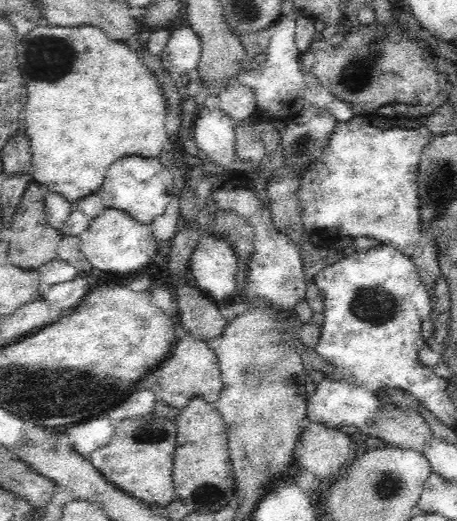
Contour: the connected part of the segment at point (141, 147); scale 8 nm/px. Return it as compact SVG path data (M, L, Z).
M38 24L17 42L16 59L28 94L22 125L31 144L30 175L45 191L56 192L73 203L102 186L106 171L116 159L128 155L156 157L168 149L172 139L165 129L166 101L161 82L130 49L130 43L108 38L99 27L45 24Z

